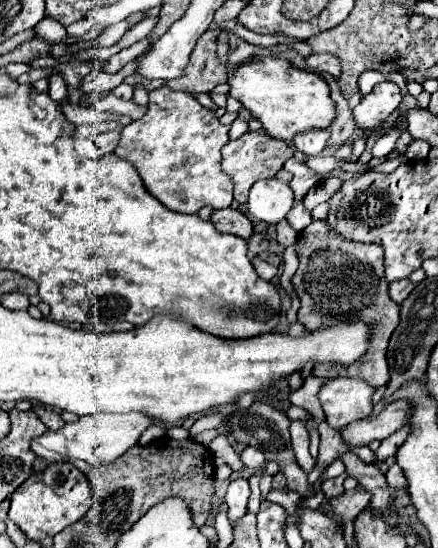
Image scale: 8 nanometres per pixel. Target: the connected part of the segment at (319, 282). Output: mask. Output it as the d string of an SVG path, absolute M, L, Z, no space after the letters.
M312 220L308 228L298 234L296 254L300 266L292 278L294 290L302 302L298 310L298 320L306 330L316 330L318 326L330 326L338 322L330 320L366 320L376 322L374 338L370 350L352 366L322 366L316 364L312 374L318 378L362 378L372 388L380 388L388 382L386 348L388 340L398 326L398 304L388 296L388 282L384 278L384 248L380 244L360 244L344 240L328 226L326 220Z

